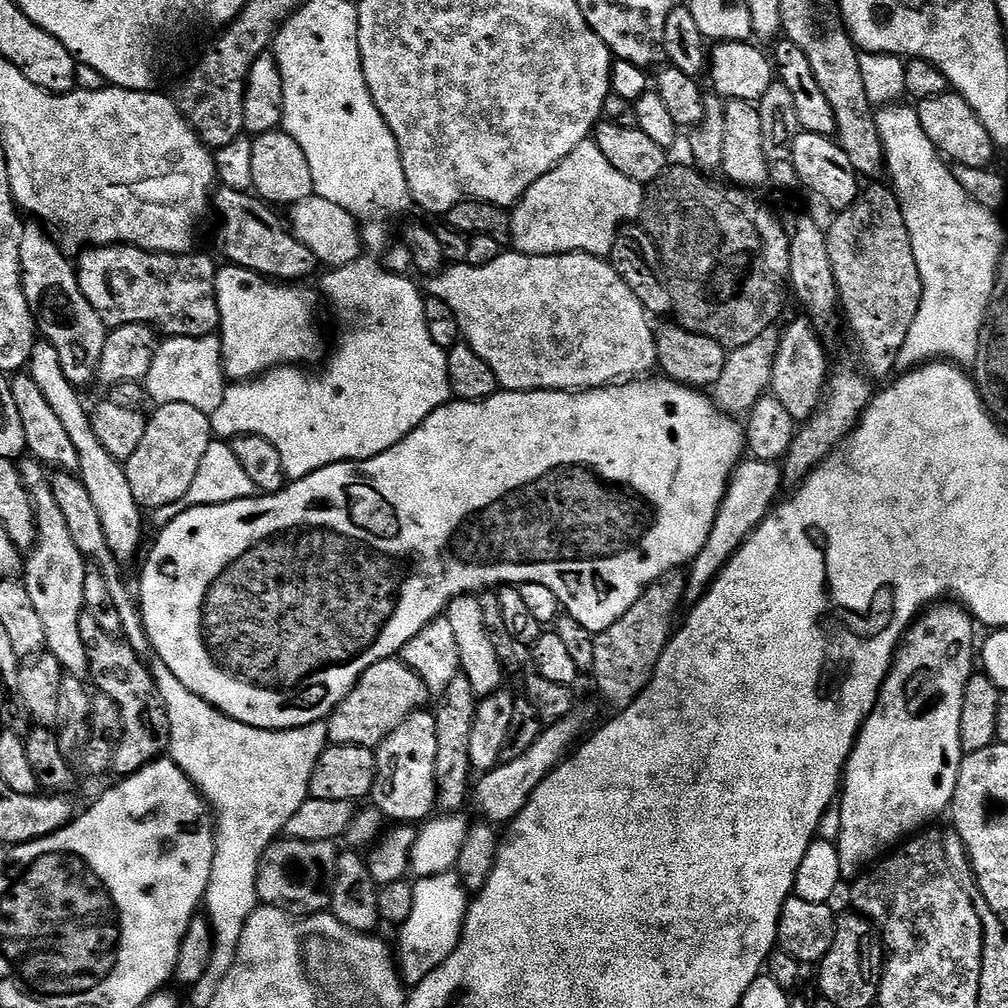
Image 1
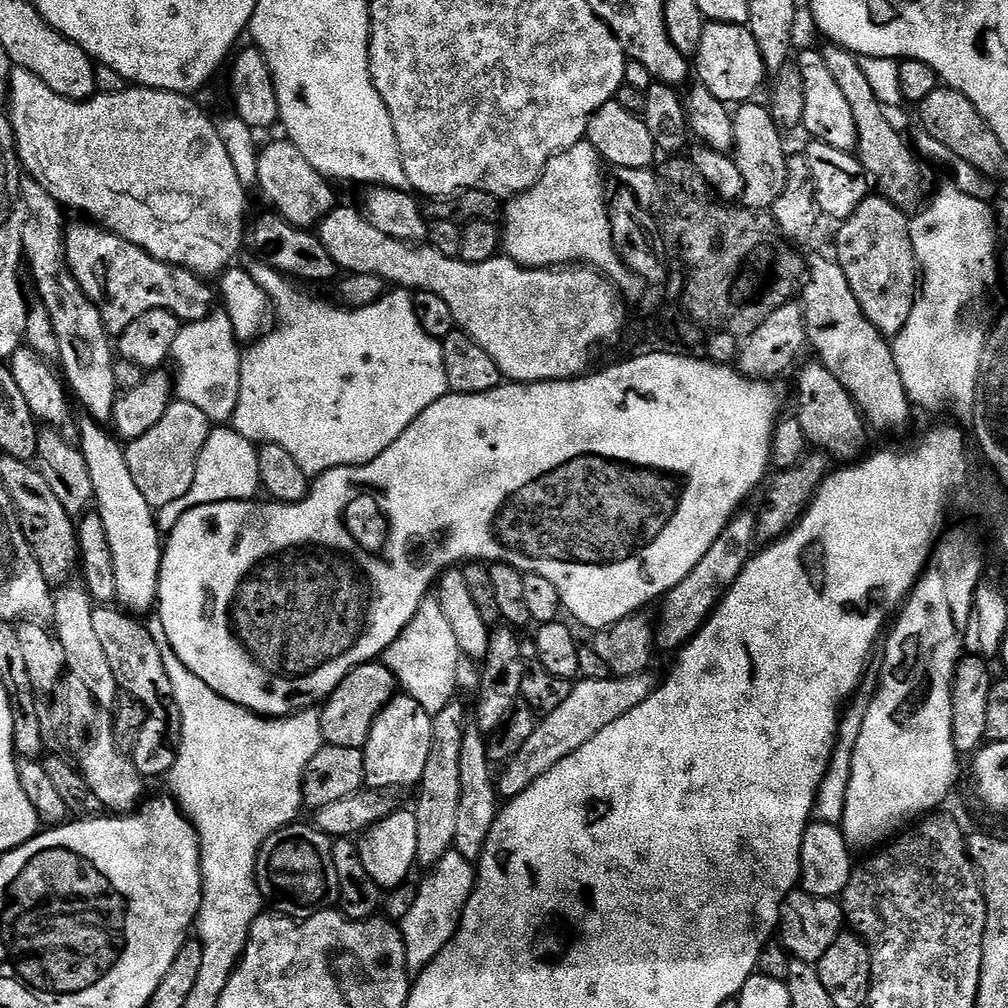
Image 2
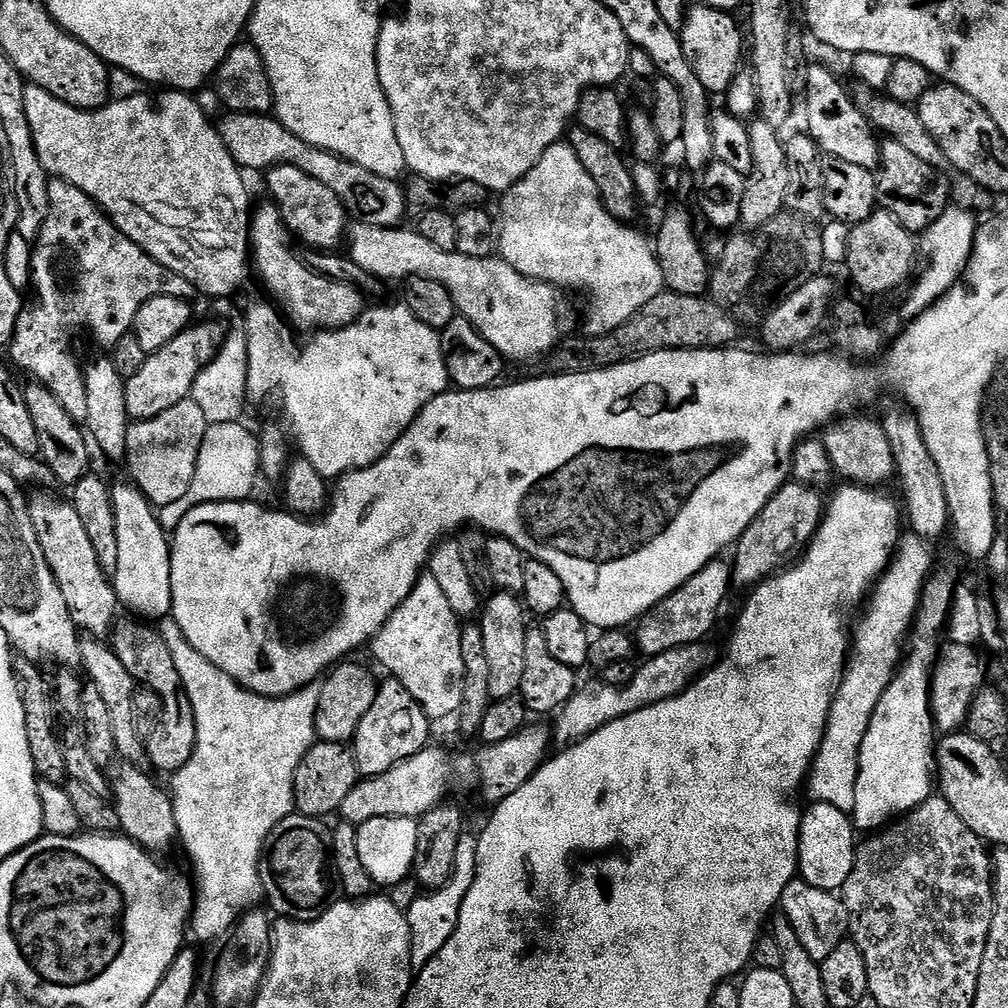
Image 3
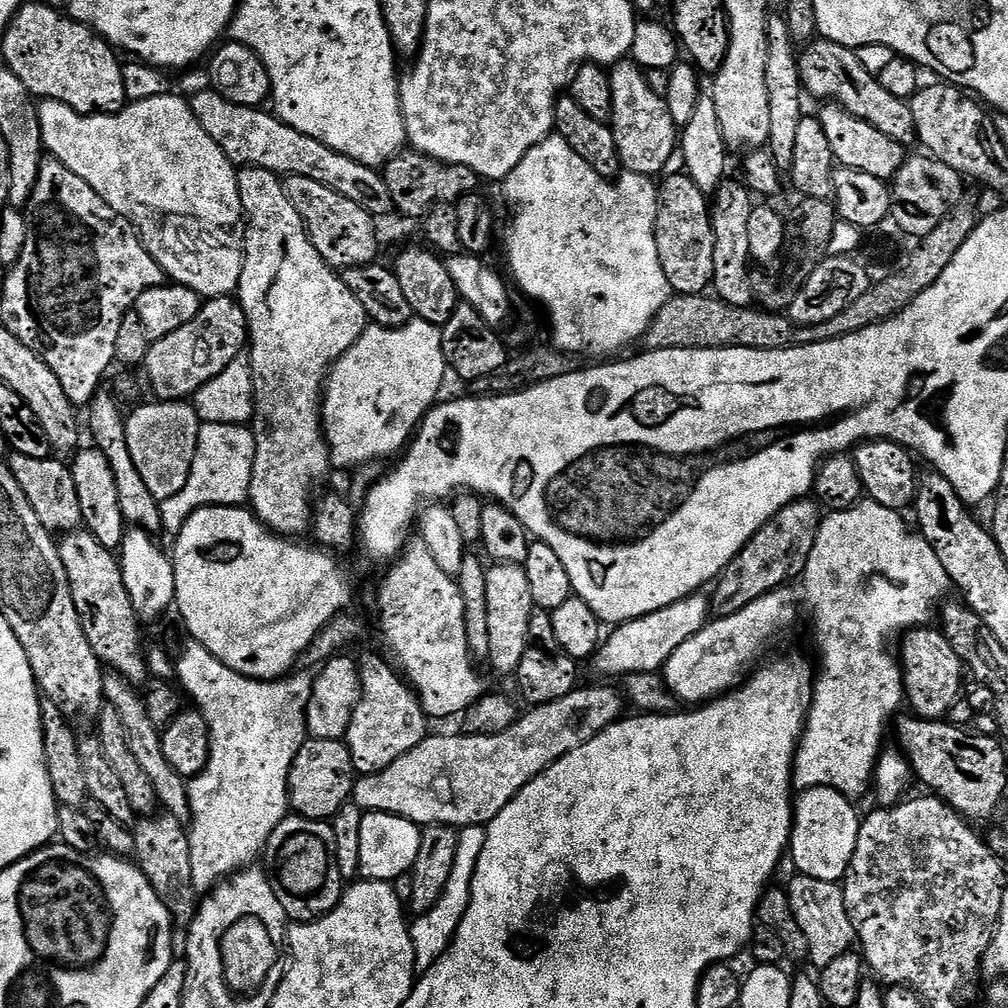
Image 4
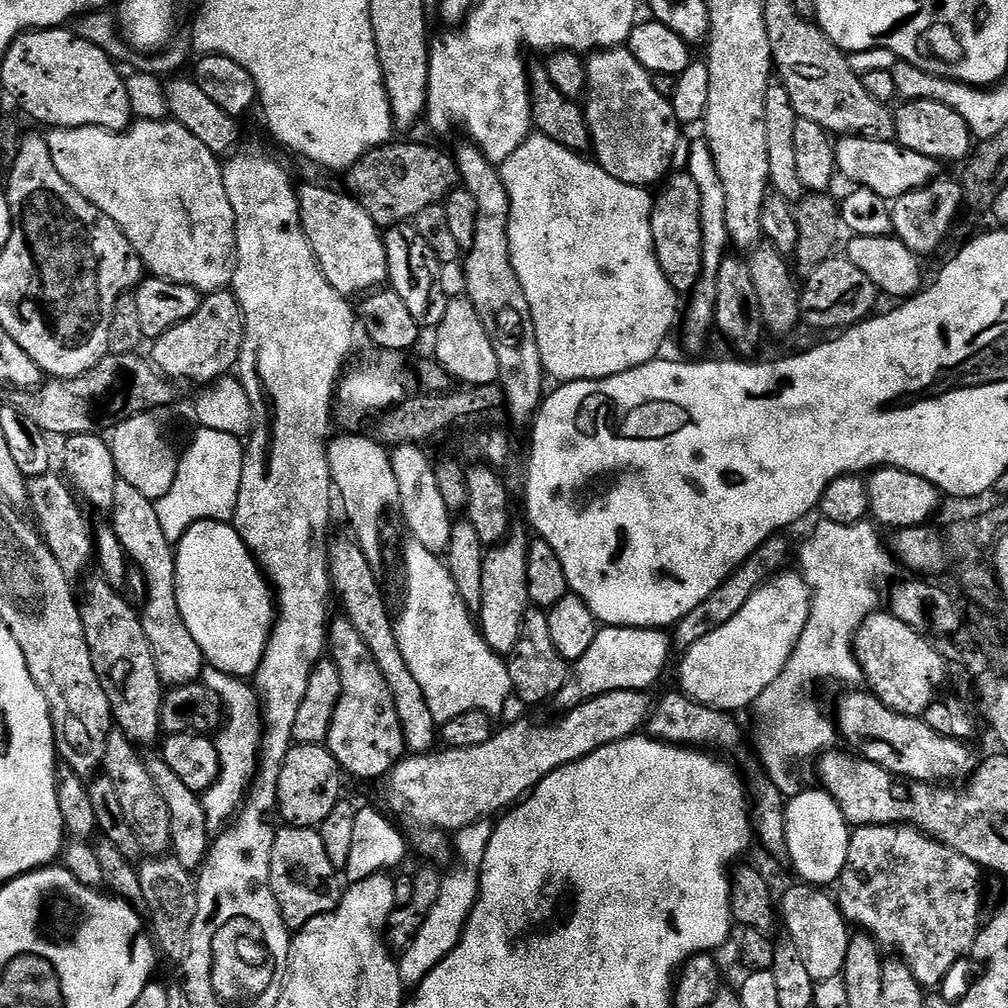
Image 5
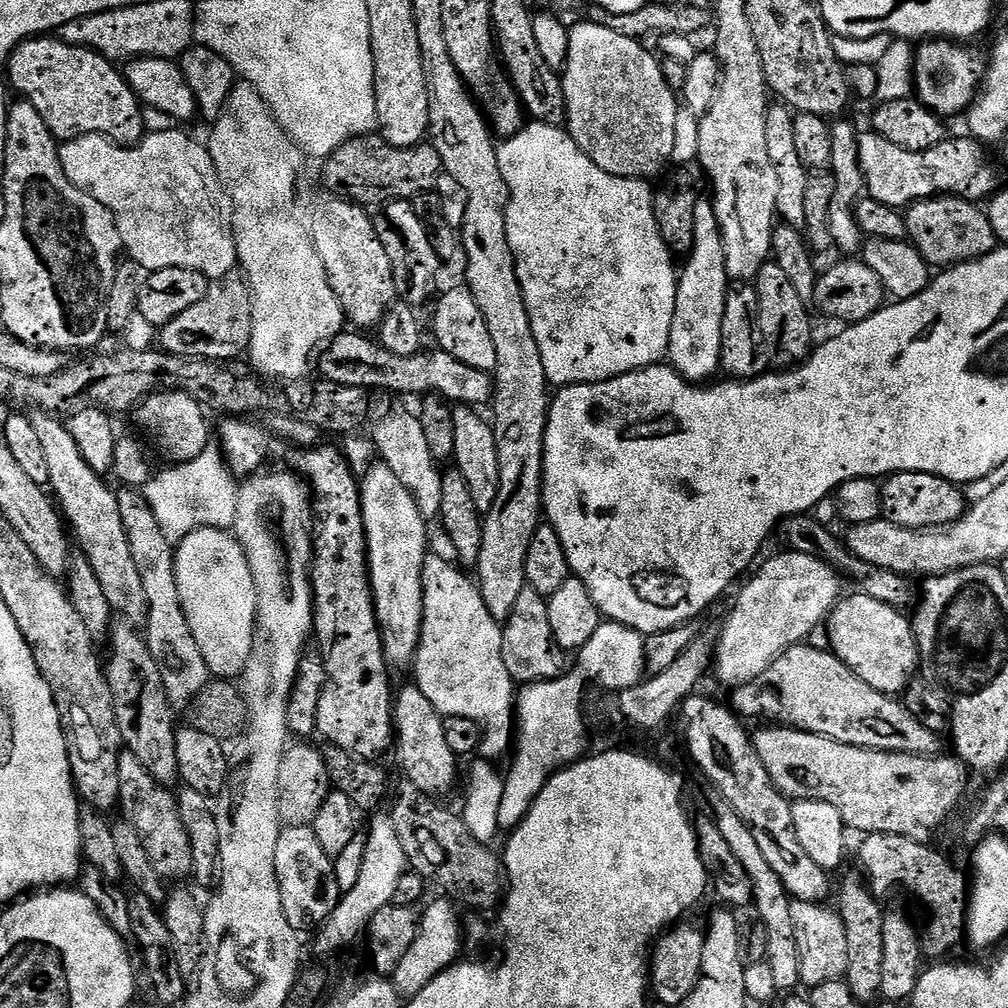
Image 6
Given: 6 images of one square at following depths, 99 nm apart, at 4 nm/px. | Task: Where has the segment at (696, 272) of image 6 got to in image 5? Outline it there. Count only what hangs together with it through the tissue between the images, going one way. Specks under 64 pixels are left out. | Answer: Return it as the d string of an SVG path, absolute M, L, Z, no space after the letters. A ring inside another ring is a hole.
M699 138L688 148L688 165L686 171L693 176L694 180L698 182L698 187L701 191L701 230L702 230L702 266L699 279L696 280L694 287L691 289L692 301L688 304L688 317L683 317L682 328L684 324L684 344L689 348L689 353L700 354L704 348L704 343L708 340L708 335L714 332L714 325L716 323L716 299L718 298L718 270L722 266L726 253L730 248L730 241L728 238L728 227L726 226L726 186L722 184L722 178L718 172L712 147L708 144L707 139Z

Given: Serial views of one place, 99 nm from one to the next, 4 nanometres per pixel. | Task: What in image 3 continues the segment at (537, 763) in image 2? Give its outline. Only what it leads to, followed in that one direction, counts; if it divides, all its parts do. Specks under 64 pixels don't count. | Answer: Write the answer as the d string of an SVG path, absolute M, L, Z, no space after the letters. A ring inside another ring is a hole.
M702 642L687 644L686 647L675 647L674 650L651 656L637 667L634 678L621 687L608 685L603 680L581 685L555 717L556 724L553 723L552 726L555 743L570 746L612 721L629 716L638 709L649 708L660 701L668 701L670 697L684 692L711 661L710 652L705 646Z

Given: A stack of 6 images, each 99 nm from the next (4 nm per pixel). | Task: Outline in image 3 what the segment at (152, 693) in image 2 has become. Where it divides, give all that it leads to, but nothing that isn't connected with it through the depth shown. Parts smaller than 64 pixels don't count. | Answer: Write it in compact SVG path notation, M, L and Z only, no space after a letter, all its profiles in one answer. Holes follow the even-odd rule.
M125 618L115 625L110 637L110 647L116 653L118 662L130 670L130 674L138 682L146 682L158 694L162 702L162 718L152 735L147 737L148 763L154 769L167 774L175 774L182 770L194 754L197 727L195 725L194 708L187 697L186 688L179 678L178 669L174 666L174 658L169 647L160 637L155 627L136 618Z

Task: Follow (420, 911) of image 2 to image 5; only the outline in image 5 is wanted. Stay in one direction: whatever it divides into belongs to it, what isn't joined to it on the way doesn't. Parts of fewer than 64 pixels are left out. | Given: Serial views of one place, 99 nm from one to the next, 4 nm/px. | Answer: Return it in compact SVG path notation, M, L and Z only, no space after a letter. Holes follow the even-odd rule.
M487 818L467 824L455 833L454 852L460 855L460 865L449 876L445 875L441 879L438 902L434 902L430 914L426 914L426 922L422 922L422 930L418 930L418 934L399 957L400 977L404 979L405 985L421 984L430 974L430 970L434 970L434 966L438 966L438 962L445 960L460 944L470 914L476 901L480 899L480 874L493 831L493 821Z

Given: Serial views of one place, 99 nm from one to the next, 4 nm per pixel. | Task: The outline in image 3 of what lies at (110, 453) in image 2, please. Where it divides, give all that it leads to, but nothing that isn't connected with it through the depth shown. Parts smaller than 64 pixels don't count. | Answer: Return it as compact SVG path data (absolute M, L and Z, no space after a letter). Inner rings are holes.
M131 483L114 484L115 533L118 541L118 570L112 581L119 605L128 608L129 615L146 622L159 622L171 615L172 556L167 533L161 526L153 505Z

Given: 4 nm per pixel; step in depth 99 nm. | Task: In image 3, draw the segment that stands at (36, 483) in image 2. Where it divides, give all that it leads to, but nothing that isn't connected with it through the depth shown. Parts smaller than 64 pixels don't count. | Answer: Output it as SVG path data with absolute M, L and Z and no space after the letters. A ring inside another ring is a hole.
M36 496L28 500L28 513L30 522L34 522L34 534L38 534L38 546L42 546L46 562L50 562L50 570L58 582L58 590L62 590L62 598L66 598L70 618L77 629L92 638L111 637L114 621L117 619L116 610L118 611L115 586L109 573L102 570L98 554L94 554L94 545L90 543L86 529L82 527L78 510L74 510L67 499Z

